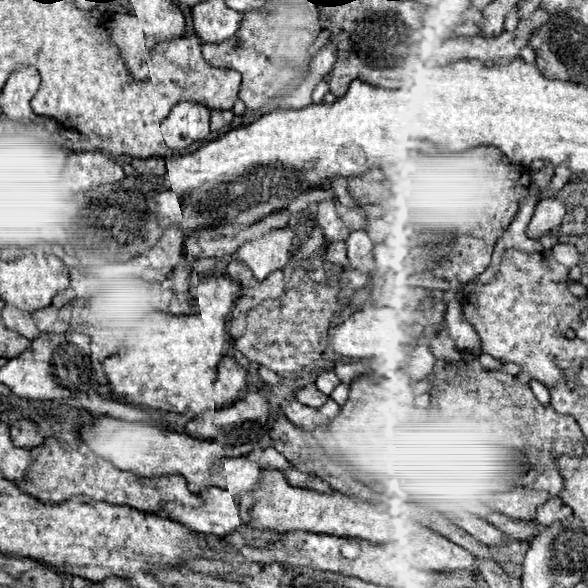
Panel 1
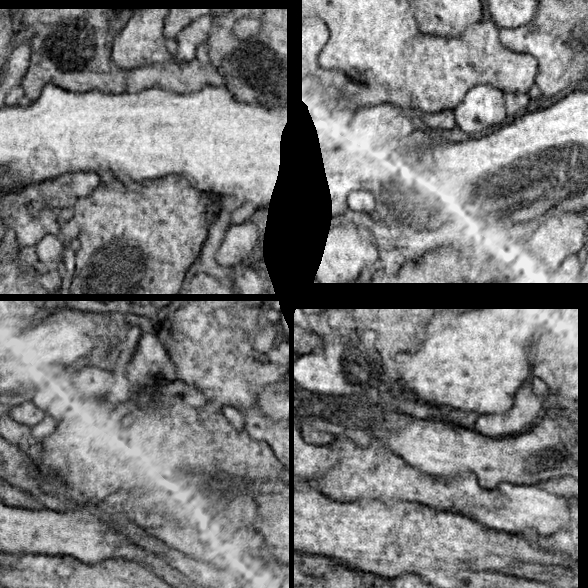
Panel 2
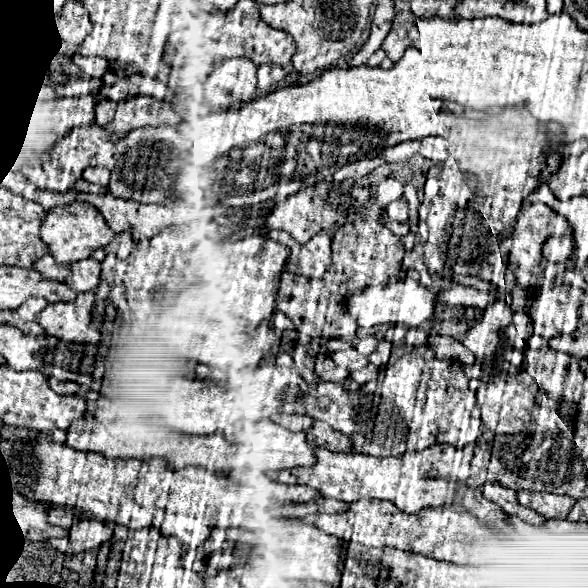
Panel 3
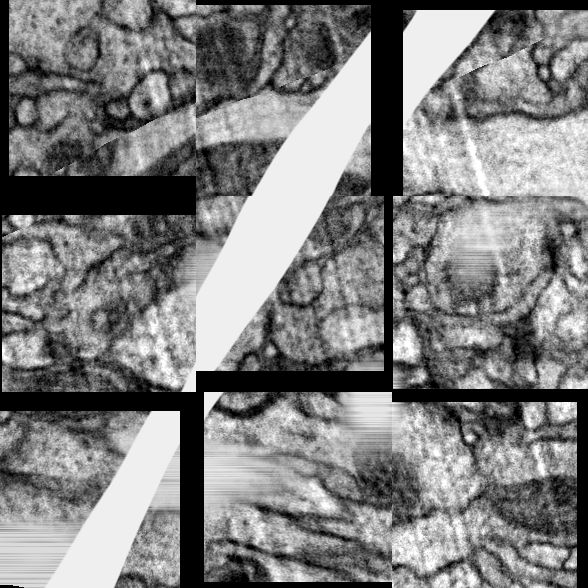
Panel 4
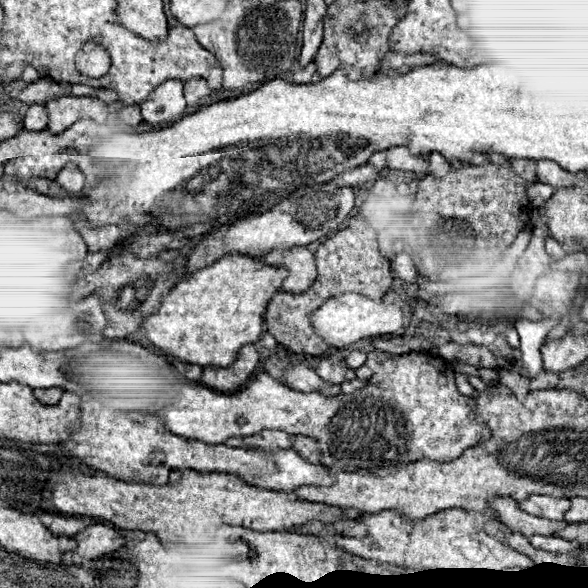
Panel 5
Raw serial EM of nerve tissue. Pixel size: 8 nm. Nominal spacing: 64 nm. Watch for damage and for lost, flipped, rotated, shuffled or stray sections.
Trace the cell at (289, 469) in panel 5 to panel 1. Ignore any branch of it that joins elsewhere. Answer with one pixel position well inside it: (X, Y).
(221, 511)

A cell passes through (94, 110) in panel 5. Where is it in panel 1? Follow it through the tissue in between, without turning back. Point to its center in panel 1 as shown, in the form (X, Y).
(85, 171)

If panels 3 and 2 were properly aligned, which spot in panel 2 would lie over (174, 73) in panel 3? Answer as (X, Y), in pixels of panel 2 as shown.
(409, 79)

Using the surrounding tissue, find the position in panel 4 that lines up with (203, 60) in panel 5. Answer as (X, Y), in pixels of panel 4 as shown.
(187, 52)

